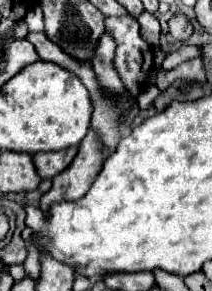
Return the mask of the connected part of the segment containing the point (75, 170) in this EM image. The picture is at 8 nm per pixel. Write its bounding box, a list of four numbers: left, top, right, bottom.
[41,131,105,213]

